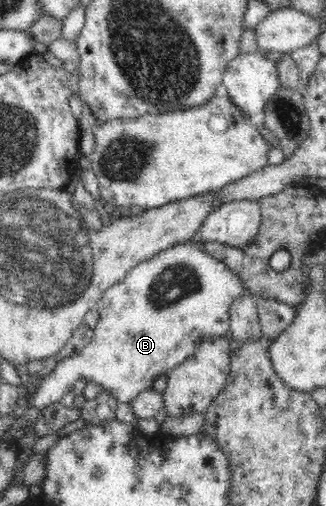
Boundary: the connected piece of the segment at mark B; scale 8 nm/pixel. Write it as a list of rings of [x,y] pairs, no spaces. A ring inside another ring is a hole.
[[[191,241],[161,251],[152,259],[133,267],[123,281],[103,293],[96,307],[99,319],[92,329],[91,343],[83,349],[83,353],[59,361],[53,371],[42,378],[32,405],[42,410],[47,405],[59,403],[79,379],[102,385],[118,402],[132,403],[138,393],[151,388],[159,375],[167,376],[172,369],[190,359],[202,341],[225,335],[229,331],[229,309],[245,291],[242,280],[223,260],[212,257]]]

